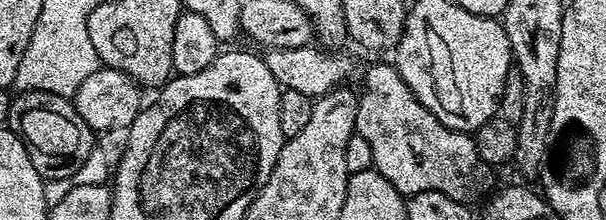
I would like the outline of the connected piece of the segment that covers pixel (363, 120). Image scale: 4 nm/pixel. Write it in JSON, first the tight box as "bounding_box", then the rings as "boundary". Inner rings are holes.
{"bounding_box":[355,64,492,204],"boundary":[[[390,64],[375,65],[365,75],[363,89],[358,94],[358,113],[355,130],[373,150],[374,168],[393,183],[396,190],[408,197],[425,190],[437,190],[463,204],[471,203],[487,187],[492,168],[477,155],[474,138],[466,133],[447,128],[421,104],[398,70]]]}

